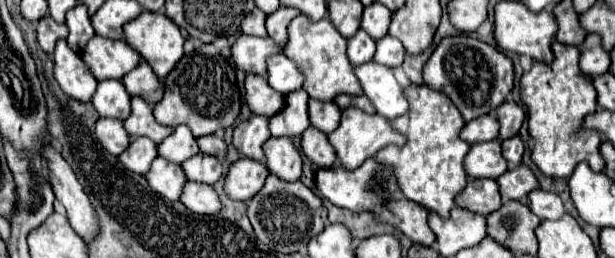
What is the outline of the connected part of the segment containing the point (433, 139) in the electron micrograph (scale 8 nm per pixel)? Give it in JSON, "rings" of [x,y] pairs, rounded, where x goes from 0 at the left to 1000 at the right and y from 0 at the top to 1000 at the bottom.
{"rings":[[[667,326],[657,364],[667,395],[667,434],[644,457],[637,473],[637,496],[660,516],[663,550],[660,566],[628,566],[611,597],[611,620],[618,636],[641,643],[641,674],[660,767],[680,783],[702,822],[712,822],[719,845],[728,845],[732,814],[741,798],[741,752],[748,752],[748,736],[754,736],[754,721],[761,713],[754,612],[767,566],[748,535],[748,504],[758,473],[725,364],[702,349],[693,326]]]}

